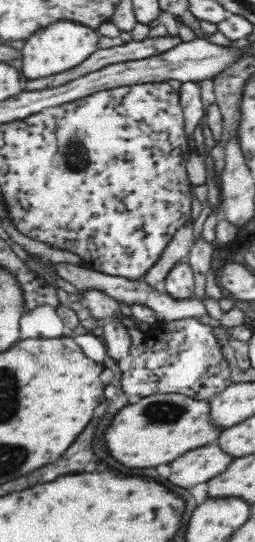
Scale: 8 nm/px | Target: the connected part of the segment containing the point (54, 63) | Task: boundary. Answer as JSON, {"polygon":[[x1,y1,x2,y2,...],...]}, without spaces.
{"polygon":[[57,21,24,41,21,53,21,76,29,80,50,77,79,66,96,50,100,35,96,29,73,21]]}

